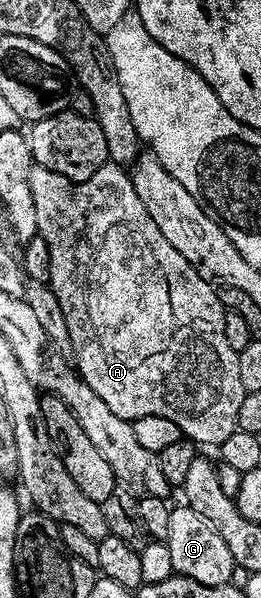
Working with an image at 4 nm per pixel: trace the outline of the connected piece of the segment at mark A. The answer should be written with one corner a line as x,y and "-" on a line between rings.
106,163
100,167
87,181
72,183
67,177
55,173
46,167
34,165
31,169
31,197
35,201
35,221
37,222
37,234
47,243
47,253
51,255
51,269
49,270
49,286
53,288
59,306
63,308
63,317
67,317
67,333
75,352
75,366
81,378
103,397
103,401
111,408
111,413
119,413
119,417
134,421
141,417
167,417
175,422
181,430
182,436
192,439
198,445
213,443
219,445
231,437
231,433
238,431
239,405
243,405
245,390
243,381
239,381
239,357
237,351
231,349
227,341
227,333
223,333
223,321
225,320
225,307
217,296
218,288
213,284
203,281
195,269
159,233
159,225
151,221
151,213
143,209
143,201
139,201
139,193
135,193
133,181
128,170
123,169
122,164

